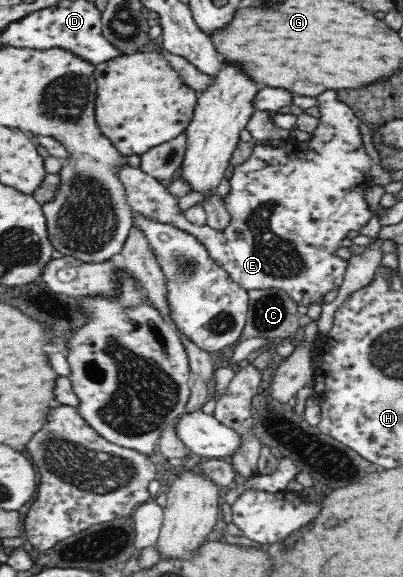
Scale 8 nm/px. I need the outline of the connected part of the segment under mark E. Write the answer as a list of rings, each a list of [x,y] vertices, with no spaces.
[[[323,92],[318,96],[320,105],[318,106],[319,114],[319,126],[309,133],[309,140],[296,140],[293,136],[287,136],[285,139],[281,139],[281,144],[256,144],[253,154],[242,164],[235,167],[233,176],[230,178],[230,191],[225,196],[224,201],[231,215],[231,221],[225,228],[213,228],[209,226],[208,223],[203,225],[193,224],[187,217],[186,212],[181,210],[179,202],[181,202],[181,196],[178,194],[173,194],[167,187],[163,184],[145,175],[139,167],[131,167],[126,161],[117,162],[111,166],[112,172],[119,179],[119,183],[123,185],[123,195],[125,195],[125,200],[127,205],[129,205],[133,211],[141,213],[143,216],[149,217],[154,221],[171,225],[179,230],[187,232],[187,234],[195,237],[197,241],[201,242],[209,256],[213,259],[213,262],[217,263],[225,274],[229,275],[239,286],[245,288],[245,290],[267,290],[267,289],[279,289],[287,293],[295,303],[301,304],[301,306],[307,306],[309,308],[311,305],[319,305],[323,308],[327,303],[333,301],[337,297],[337,292],[343,286],[346,270],[350,263],[350,258],[341,258],[337,256],[337,250],[343,246],[343,240],[351,234],[351,232],[359,232],[361,228],[365,228],[365,224],[373,218],[379,218],[381,214],[387,211],[387,208],[379,207],[378,210],[375,208],[375,214],[373,210],[369,208],[369,202],[365,200],[365,192],[367,188],[371,185],[371,155],[368,153],[367,147],[363,142],[363,133],[361,132],[363,122],[345,103],[341,103],[339,99],[335,96],[336,92]]]

